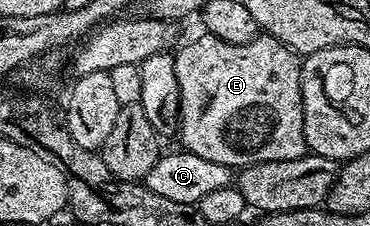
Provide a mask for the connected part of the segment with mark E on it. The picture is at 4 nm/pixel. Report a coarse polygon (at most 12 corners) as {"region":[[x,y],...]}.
{"region":[[259,34],[176,49],[180,147],[306,155],[302,57]]}

